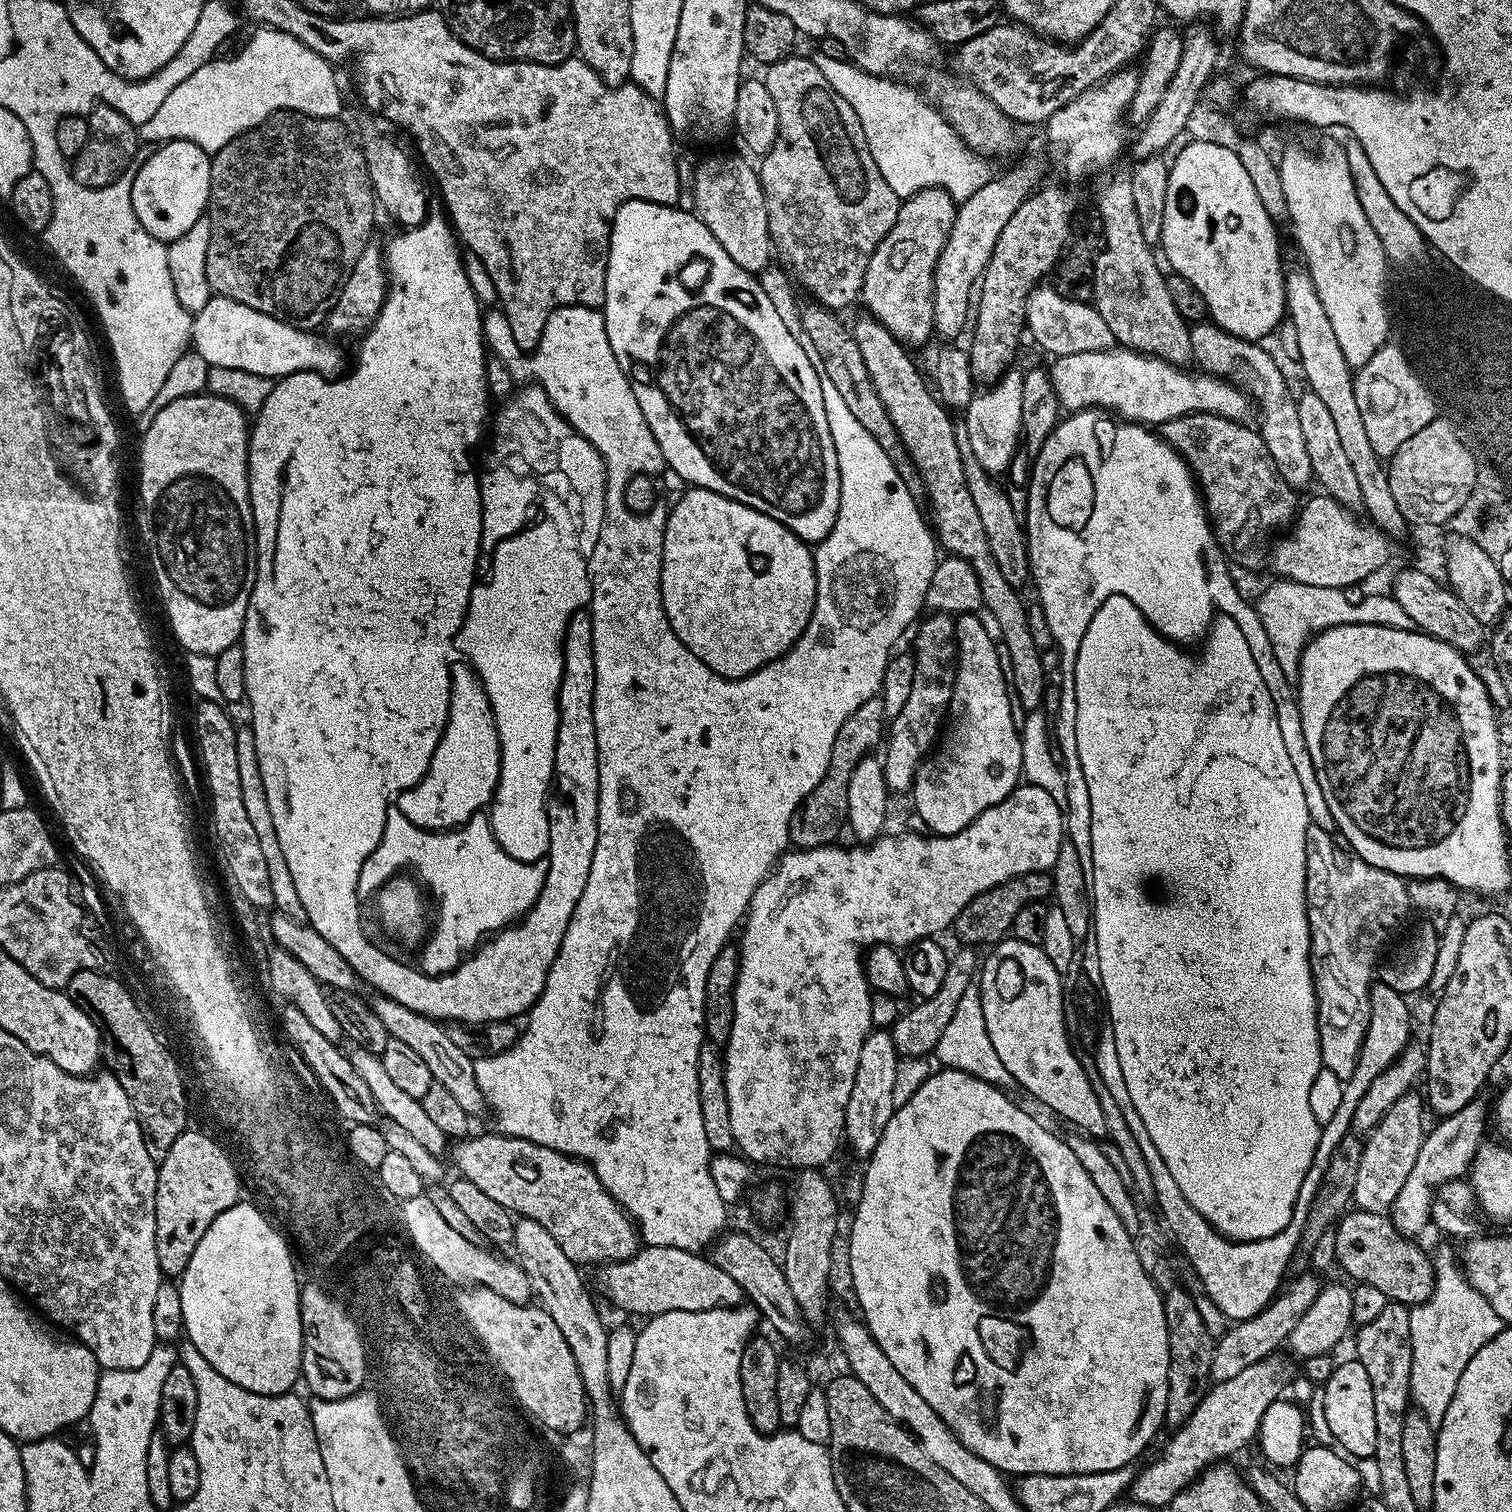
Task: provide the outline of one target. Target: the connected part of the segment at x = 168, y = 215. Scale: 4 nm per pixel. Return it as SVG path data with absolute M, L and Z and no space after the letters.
M170 140L161 143L153 152L156 153L140 169L137 167L135 169L136 176L131 177L134 214L138 214L138 222L142 222L144 229L150 234L154 234L154 238L171 242L181 238L186 230L190 230L191 226L205 215L210 194L212 161L209 153L203 152L194 142L185 140Z

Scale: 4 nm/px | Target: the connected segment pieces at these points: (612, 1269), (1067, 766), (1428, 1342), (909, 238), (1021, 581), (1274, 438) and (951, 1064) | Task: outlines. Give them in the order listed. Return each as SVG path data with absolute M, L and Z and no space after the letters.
M645 1245L637 1249L634 1256L613 1261L604 1270L604 1288L615 1306L643 1318L678 1309L701 1312L739 1307L745 1299L744 1289L709 1257L680 1247Z
M1062 687L1058 713L1060 717L1054 720L1054 740L1062 757L1064 777L1068 783L1066 836L1078 850L1083 874L1091 892L1096 888L1096 848L1092 848L1092 788L1088 788L1088 772L1084 772L1084 756L1080 756L1080 709L1076 707L1076 694L1071 687Z
M1444 1248L1435 1253L1434 1267L1436 1270L1436 1285L1428 1300L1415 1305L1410 1311L1410 1342L1412 1343L1412 1369L1410 1370L1410 1386L1412 1387L1411 1403L1419 1411L1433 1421L1443 1420L1450 1406L1450 1398L1454 1398L1454 1390L1458 1390L1458 1378L1462 1378L1462 1370L1466 1370L1466 1362L1497 1336L1505 1328L1505 1323L1494 1312L1490 1302L1474 1288L1462 1271L1457 1257Z
M923 188L907 197L900 205L894 226L882 237L870 258L870 266L866 266L860 300L868 307L867 315L873 316L905 346L933 339L932 274L952 229L957 207L957 201L944 188Z
M959 435L957 444L960 457L963 459L965 484L972 496L972 501L976 505L978 516L982 522L983 532L987 539L989 552L998 564L998 569L1010 586L1017 590L1023 589L1030 578L1028 571L1028 556L1026 537L1023 533L1023 527L1019 518L1014 512L1007 493L993 481L995 480L988 472L978 466L978 462L973 459L970 450L968 437Z
M1196 322L1188 329L1190 334L1190 346L1192 347L1192 360L1200 363L1199 367L1212 376L1219 376L1222 380L1227 380L1239 388L1251 403L1260 411L1260 424L1258 431L1263 441L1266 442L1267 449L1270 450L1271 457L1278 466L1279 473L1283 480L1287 482L1294 490L1301 490L1308 482L1313 481L1312 467L1310 466L1310 456L1306 451L1305 438L1302 435L1302 422L1298 422L1298 410L1294 392L1288 389L1288 384L1284 381L1284 372L1276 365L1276 360L1263 347L1260 342L1243 340L1226 330L1222 330L1217 324L1211 322Z
M975 983L966 986L965 993L954 1007L954 1016L950 1018L949 1025L942 1032L934 1056L944 1063L941 1065L945 1069L977 1076L988 1084L1005 1086L1004 1084L1013 1083L1010 1070L1002 1066L1002 1058L998 1058L998 1053L994 1050L994 1042L990 1042L990 1034L986 1030L986 1014L982 1014L980 990Z

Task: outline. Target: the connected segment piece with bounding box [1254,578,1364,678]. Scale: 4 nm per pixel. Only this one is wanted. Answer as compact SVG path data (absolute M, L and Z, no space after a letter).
M1283 578L1273 579L1273 584L1254 600L1254 607L1260 616L1261 624L1273 646L1278 665L1288 678L1300 671L1300 657L1304 648L1317 632L1343 624L1364 624L1364 612L1360 608L1348 608L1343 591L1326 586L1306 586Z

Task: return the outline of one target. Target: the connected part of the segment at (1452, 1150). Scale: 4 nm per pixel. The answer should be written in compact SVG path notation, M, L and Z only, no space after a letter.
M1476 1097L1454 1114L1439 1119L1439 1123L1425 1135L1414 1168L1390 1209L1395 1228L1404 1235L1410 1238L1418 1236L1431 1223L1432 1203L1439 1187L1446 1181L1461 1179L1471 1169L1471 1162L1485 1139L1486 1122L1488 1116L1490 1120L1492 1110L1491 1103L1485 1098Z

